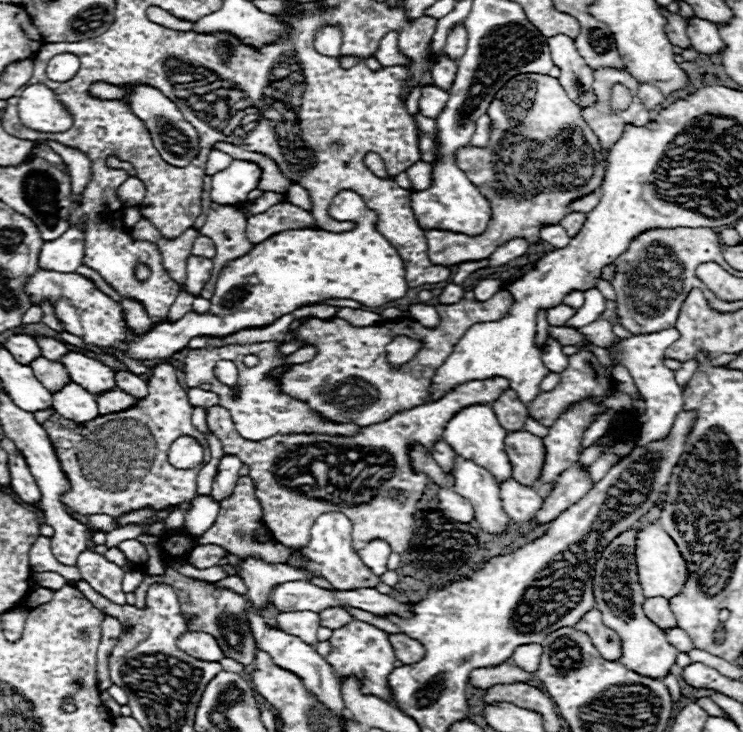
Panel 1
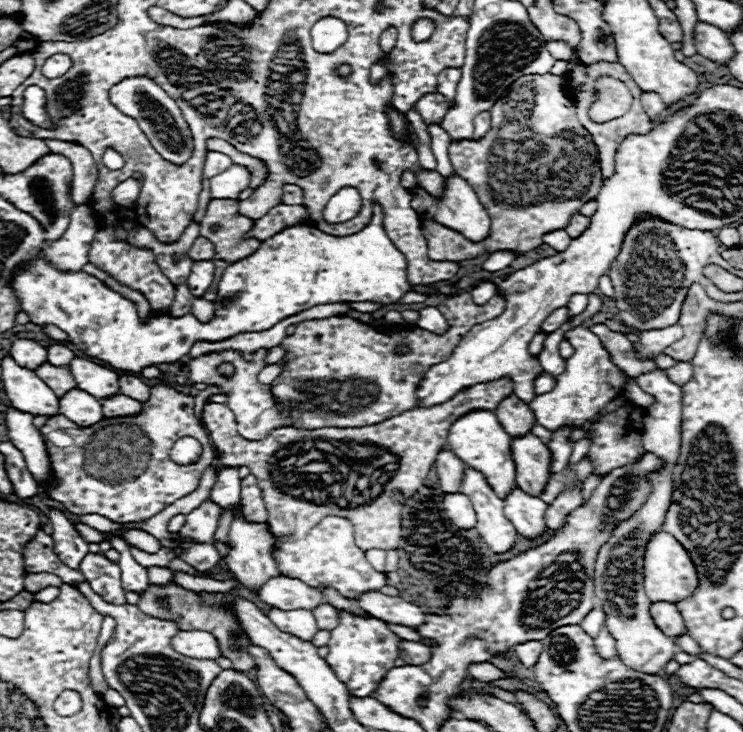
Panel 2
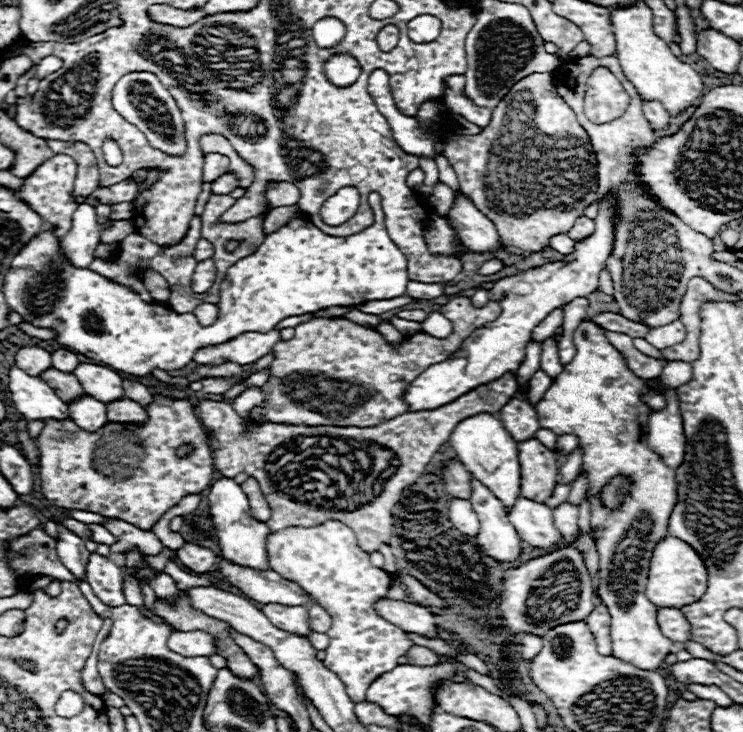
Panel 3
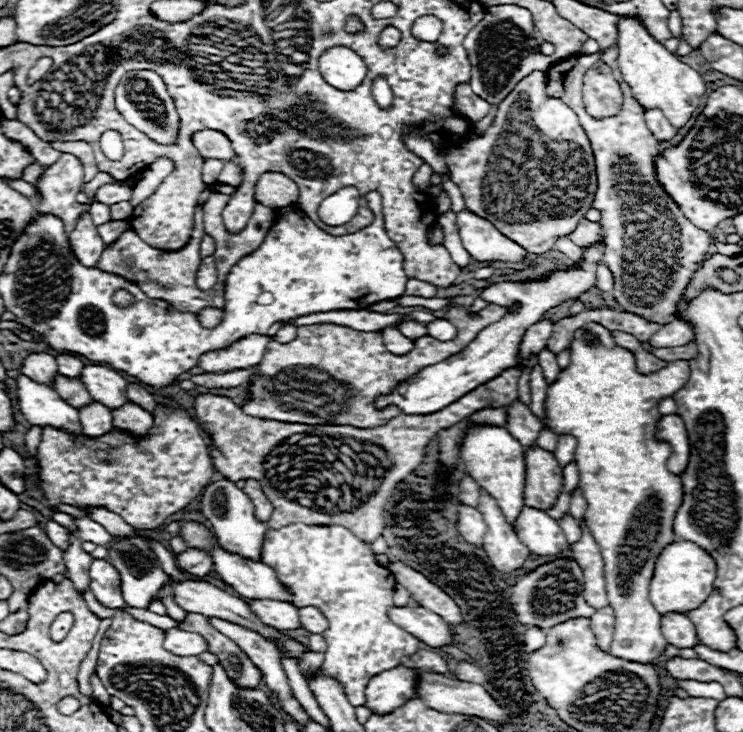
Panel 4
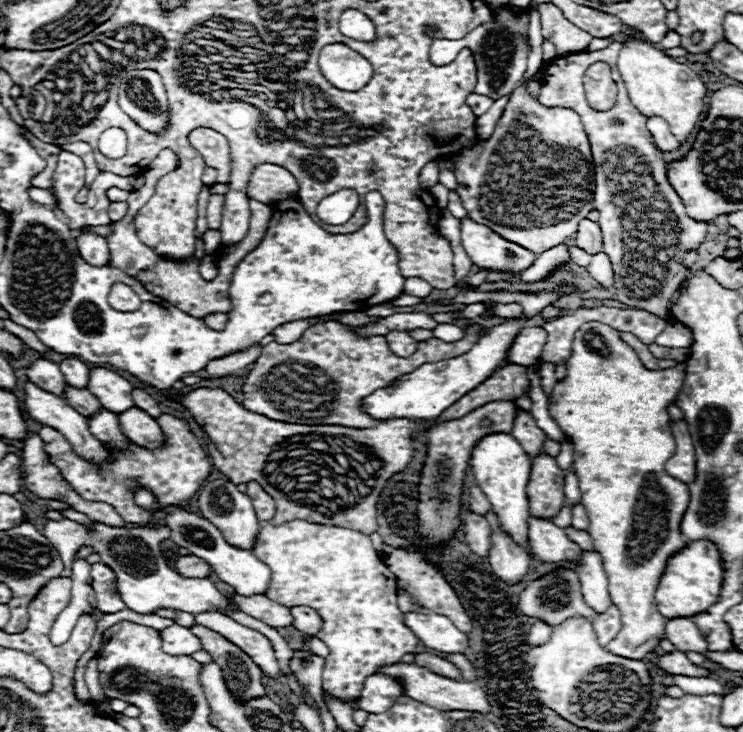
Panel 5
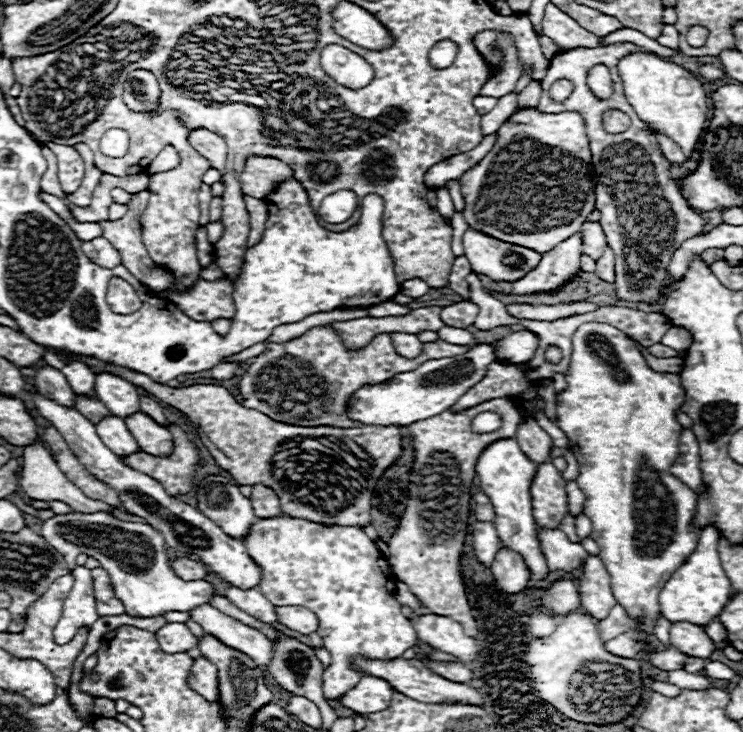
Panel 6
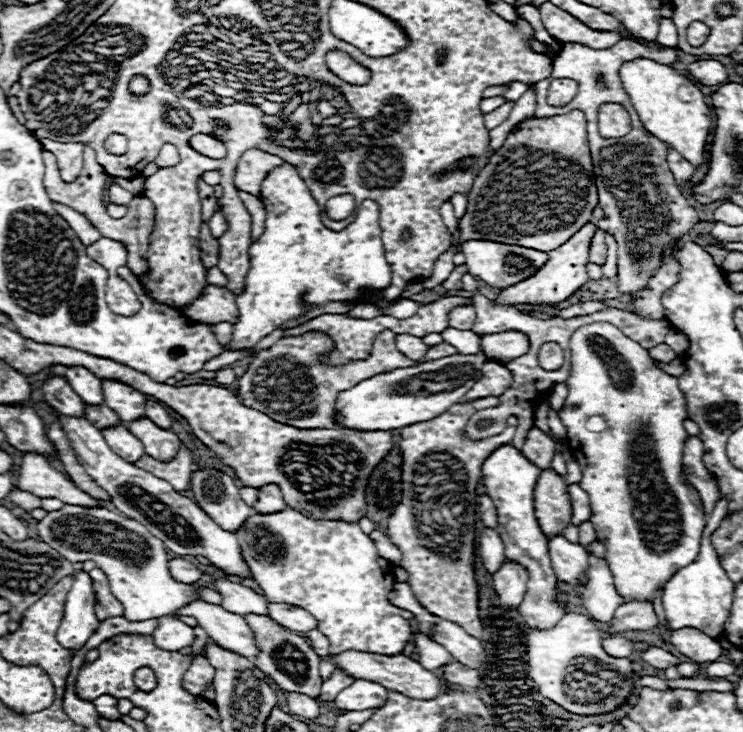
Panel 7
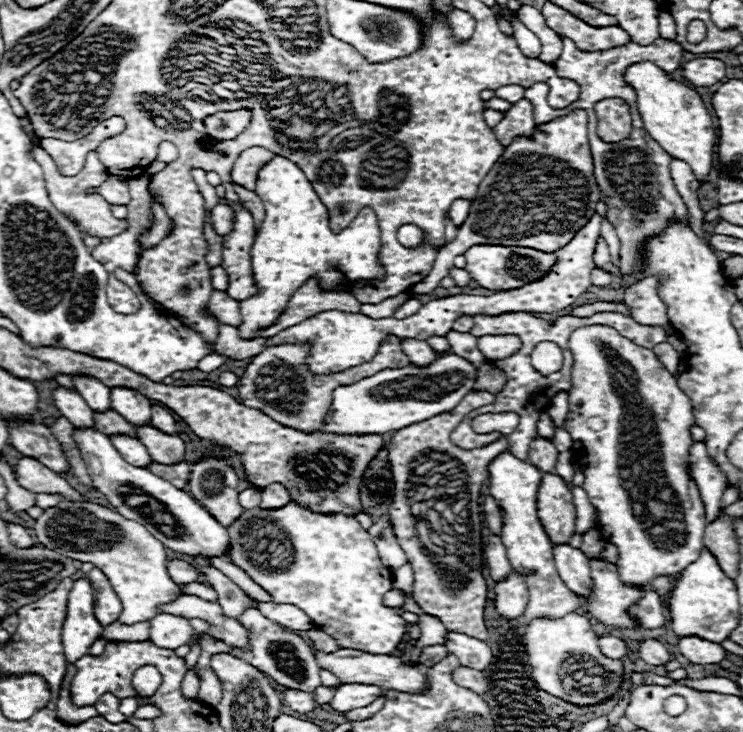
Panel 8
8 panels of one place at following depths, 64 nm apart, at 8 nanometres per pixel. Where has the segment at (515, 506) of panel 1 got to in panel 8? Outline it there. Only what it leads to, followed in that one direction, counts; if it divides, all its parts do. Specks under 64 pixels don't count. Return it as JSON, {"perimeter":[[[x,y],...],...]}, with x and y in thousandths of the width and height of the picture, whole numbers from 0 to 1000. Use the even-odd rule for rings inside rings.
{"perimeter":[[[746,746],[746,768],[751,776],[751,787],[756,795],[778,814],[791,817],[797,809],[797,787],[794,787],[794,765],[783,751],[770,746]]]}

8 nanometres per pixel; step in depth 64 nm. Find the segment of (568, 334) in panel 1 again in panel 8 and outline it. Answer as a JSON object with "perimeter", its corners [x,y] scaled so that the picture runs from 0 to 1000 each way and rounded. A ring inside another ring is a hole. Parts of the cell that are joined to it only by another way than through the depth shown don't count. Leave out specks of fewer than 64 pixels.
{"perimeter":[[[786,445],[778,448],[767,456],[767,467],[764,467],[767,481],[773,484],[773,527],[767,533],[767,566],[762,571],[762,587],[767,590],[773,609],[770,609],[770,623],[778,631],[781,628],[781,642],[789,650],[786,656],[786,669],[794,680],[794,686],[799,689],[799,694],[805,697],[805,719],[808,719],[808,730],[810,735],[816,735],[816,740],[826,743],[834,754],[834,765],[829,768],[834,790],[843,798],[875,798],[875,792],[883,784],[913,784],[915,779],[921,779],[926,770],[931,770],[934,765],[939,765],[939,760],[945,757],[948,749],[948,721],[950,721],[950,705],[948,705],[948,691],[939,675],[939,667],[934,661],[934,656],[929,653],[929,637],[926,637],[926,626],[929,626],[929,609],[934,607],[929,585],[934,582],[934,566],[931,566],[931,552],[929,544],[913,530],[910,516],[888,497],[888,492],[883,489],[883,484],[875,475],[864,475],[856,473],[853,467],[843,464],[840,459],[834,459],[826,448],[821,445]],[[813,869],[813,872],[805,872],[805,883],[808,883],[808,891],[818,899],[837,899],[843,896],[843,880],[834,874],[834,872],[826,872],[826,869]]]}

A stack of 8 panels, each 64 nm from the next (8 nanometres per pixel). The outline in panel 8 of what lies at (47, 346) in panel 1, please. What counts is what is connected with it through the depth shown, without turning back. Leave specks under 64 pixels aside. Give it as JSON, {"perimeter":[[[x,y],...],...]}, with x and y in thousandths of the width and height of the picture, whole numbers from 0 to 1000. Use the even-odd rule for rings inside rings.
{"perimeter":[[[102,514],[100,516],[102,536],[113,544],[113,549],[129,560],[129,563],[143,563],[151,560],[151,546],[148,546],[148,530],[140,527],[137,522],[121,516],[121,514]]]}

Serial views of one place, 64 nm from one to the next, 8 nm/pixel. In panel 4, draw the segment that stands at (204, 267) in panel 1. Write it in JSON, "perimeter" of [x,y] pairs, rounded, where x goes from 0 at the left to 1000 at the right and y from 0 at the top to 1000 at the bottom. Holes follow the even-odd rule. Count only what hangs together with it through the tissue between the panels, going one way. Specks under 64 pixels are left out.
{"perimeter":[[[272,352],[269,369],[266,369],[266,393],[280,396],[291,388],[291,363],[288,363],[288,352]]]}

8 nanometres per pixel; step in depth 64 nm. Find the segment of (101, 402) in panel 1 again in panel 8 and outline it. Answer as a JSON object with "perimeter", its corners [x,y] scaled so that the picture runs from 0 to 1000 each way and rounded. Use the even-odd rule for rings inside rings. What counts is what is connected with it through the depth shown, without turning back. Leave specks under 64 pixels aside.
{"perimeter":[[[183,582],[183,590],[207,631],[229,637],[229,634],[240,634],[248,628],[250,612],[240,596],[226,596],[205,582]]]}

